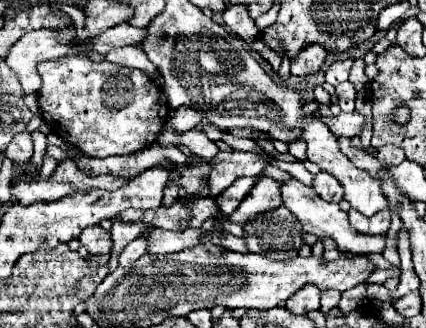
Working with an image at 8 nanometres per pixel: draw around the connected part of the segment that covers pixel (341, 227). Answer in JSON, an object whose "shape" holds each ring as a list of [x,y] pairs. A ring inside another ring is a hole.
{"shape":[[[290,176],[288,182],[280,182],[280,192],[282,192],[282,202],[284,206],[298,218],[298,222],[302,224],[302,228],[318,238],[334,238],[338,248],[342,252],[358,252],[358,254],[372,254],[372,252],[382,252],[384,250],[384,236],[368,236],[368,234],[360,234],[358,230],[354,230],[348,222],[348,214],[344,210],[340,210],[338,204],[334,202],[324,202],[310,186],[298,182],[294,176]]]}

